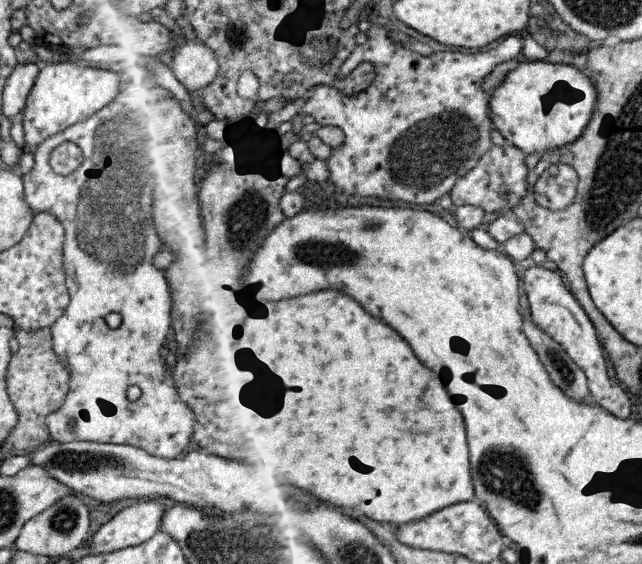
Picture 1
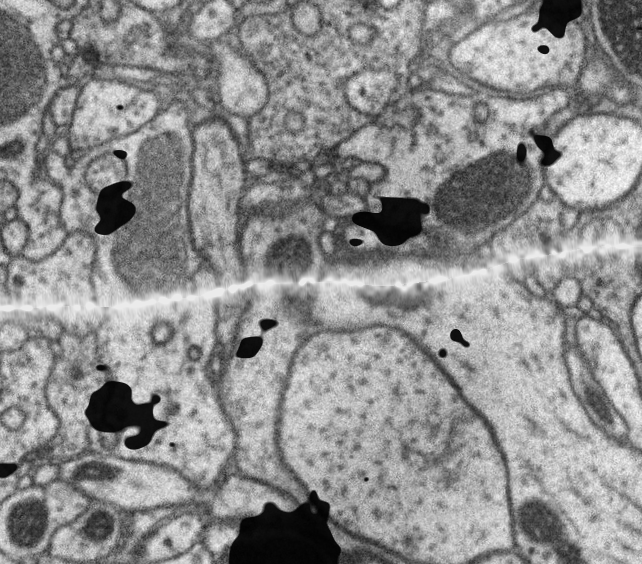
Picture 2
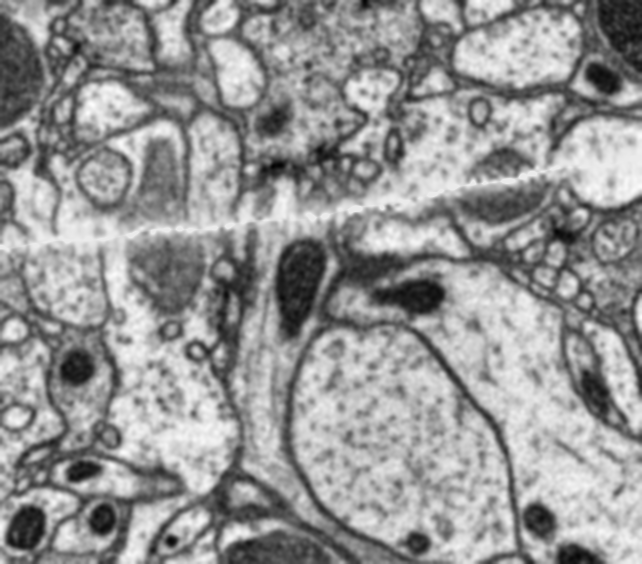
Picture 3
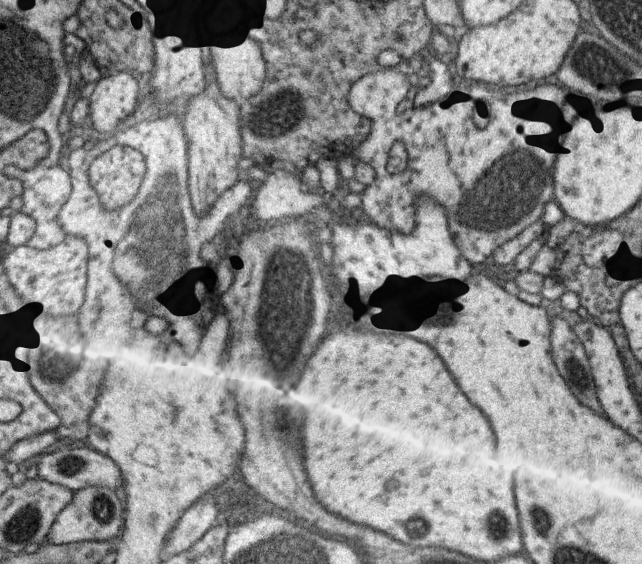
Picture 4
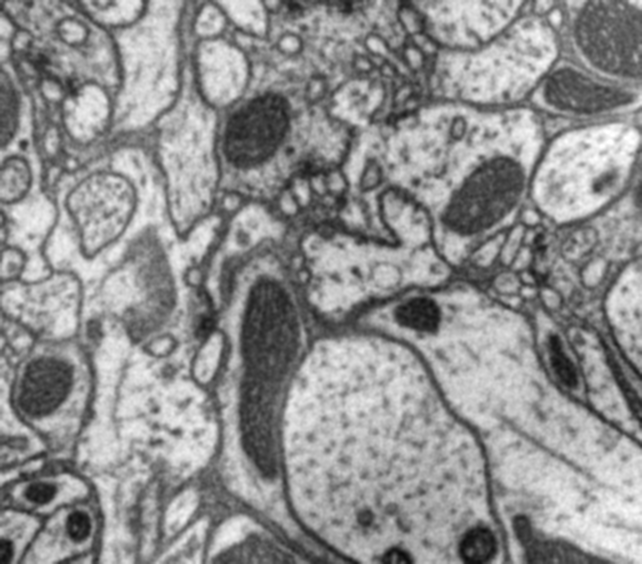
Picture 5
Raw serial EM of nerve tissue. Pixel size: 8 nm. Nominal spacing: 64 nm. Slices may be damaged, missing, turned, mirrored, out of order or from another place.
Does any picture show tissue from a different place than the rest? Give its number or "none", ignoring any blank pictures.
none

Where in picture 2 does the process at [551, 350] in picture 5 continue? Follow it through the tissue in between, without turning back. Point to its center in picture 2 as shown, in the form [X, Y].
[598, 409]

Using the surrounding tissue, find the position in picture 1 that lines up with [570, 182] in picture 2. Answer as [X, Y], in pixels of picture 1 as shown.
[526, 130]

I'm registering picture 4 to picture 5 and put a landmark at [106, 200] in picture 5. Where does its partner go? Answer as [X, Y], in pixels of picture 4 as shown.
[123, 171]

